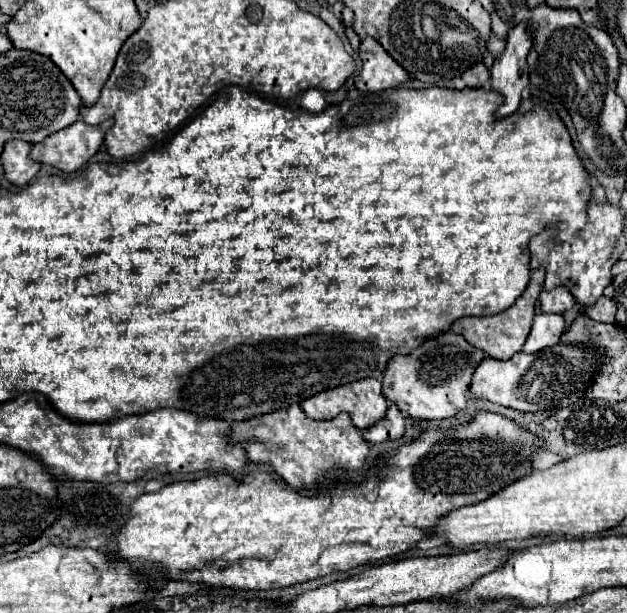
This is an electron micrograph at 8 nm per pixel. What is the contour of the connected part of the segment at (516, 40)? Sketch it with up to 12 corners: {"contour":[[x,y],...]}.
{"contour":[[526,24],[514,26],[490,70],[504,96],[496,118],[514,114],[528,86]]}

